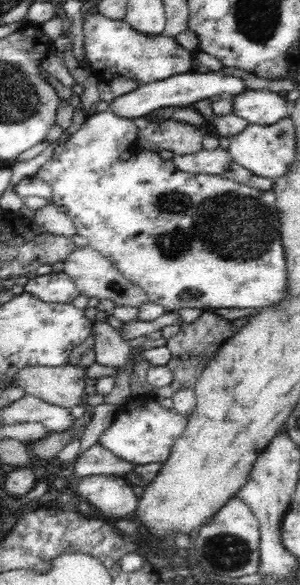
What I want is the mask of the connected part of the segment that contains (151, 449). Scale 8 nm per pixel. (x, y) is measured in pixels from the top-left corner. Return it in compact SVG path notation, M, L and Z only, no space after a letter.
M154 396L135 397L122 406L98 439L98 444L114 453L119 459L132 464L165 463L173 443L181 437L188 419L179 413L161 407Z

